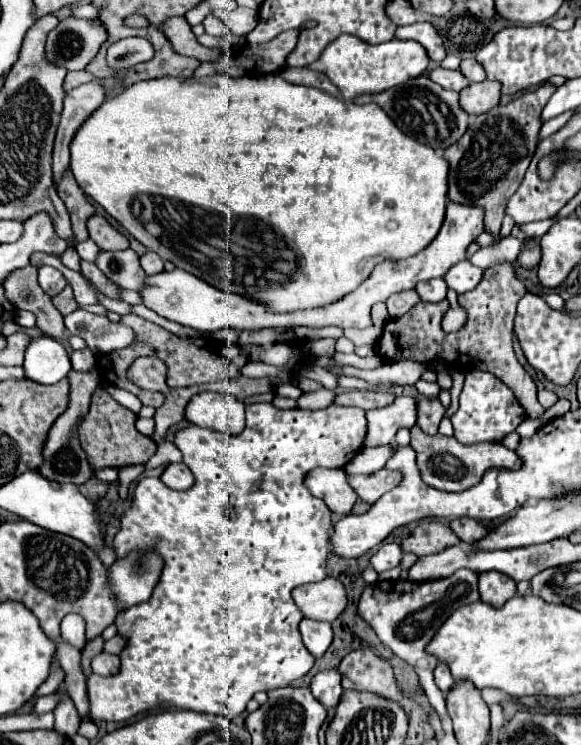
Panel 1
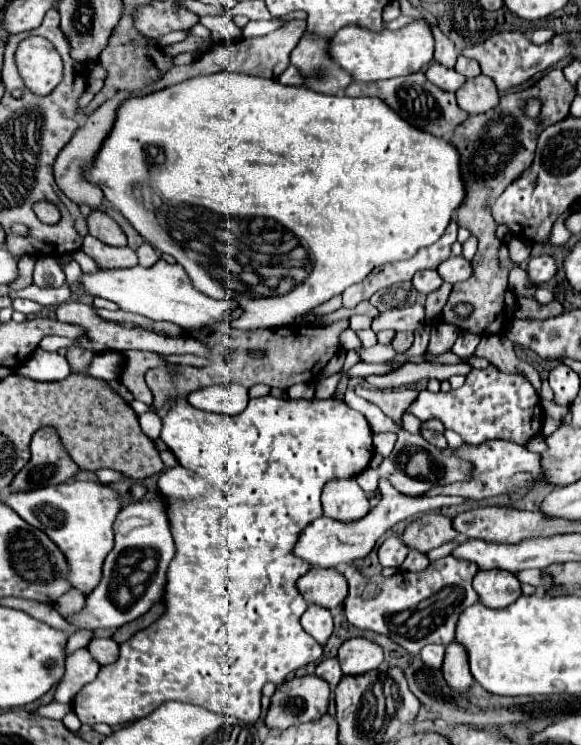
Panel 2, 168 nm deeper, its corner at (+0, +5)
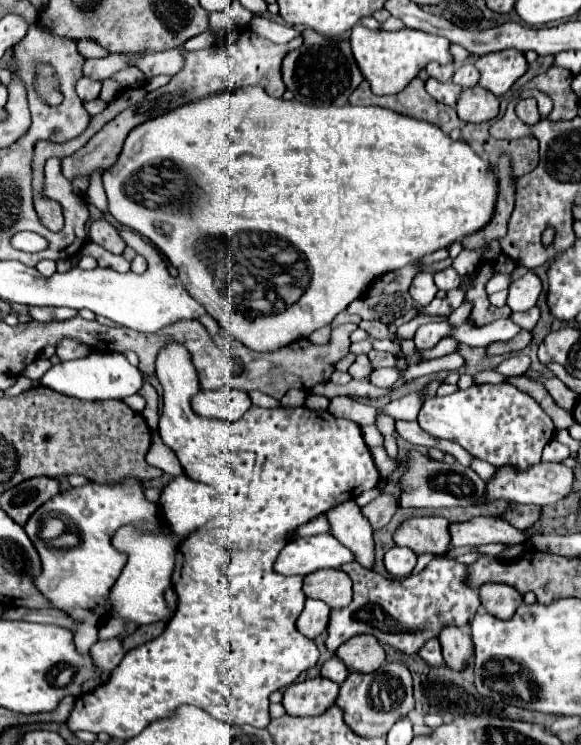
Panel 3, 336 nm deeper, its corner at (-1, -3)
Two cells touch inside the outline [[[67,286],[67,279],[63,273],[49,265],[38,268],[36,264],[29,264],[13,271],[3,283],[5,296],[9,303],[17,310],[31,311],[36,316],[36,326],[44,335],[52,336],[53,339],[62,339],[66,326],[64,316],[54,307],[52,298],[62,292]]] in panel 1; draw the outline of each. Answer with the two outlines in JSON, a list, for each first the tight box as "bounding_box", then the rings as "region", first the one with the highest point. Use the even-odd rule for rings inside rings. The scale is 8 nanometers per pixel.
[{"bounding_box":[3,264,66,339],"region":[[[29,264],[13,271],[3,283],[5,296],[9,303],[17,310],[31,311],[36,316],[36,326],[44,335],[52,336],[53,339],[62,339],[66,326],[64,325],[64,316],[54,307],[52,298],[42,290],[38,284],[39,268],[36,264]]]},{"bounding_box":[38,265,67,298],"region":[[[43,265],[43,267],[39,268],[38,284],[47,295],[53,298],[66,288],[67,279],[59,269]]]}]

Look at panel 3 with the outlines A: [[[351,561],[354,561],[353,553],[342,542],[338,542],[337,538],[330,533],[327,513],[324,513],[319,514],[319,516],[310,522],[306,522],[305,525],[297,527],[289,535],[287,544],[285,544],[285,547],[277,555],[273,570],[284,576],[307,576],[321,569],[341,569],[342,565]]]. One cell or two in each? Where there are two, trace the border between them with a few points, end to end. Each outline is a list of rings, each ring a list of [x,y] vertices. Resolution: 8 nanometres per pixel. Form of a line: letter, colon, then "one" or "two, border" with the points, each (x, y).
A: two, border (329, 533), (316, 533), (288, 541)

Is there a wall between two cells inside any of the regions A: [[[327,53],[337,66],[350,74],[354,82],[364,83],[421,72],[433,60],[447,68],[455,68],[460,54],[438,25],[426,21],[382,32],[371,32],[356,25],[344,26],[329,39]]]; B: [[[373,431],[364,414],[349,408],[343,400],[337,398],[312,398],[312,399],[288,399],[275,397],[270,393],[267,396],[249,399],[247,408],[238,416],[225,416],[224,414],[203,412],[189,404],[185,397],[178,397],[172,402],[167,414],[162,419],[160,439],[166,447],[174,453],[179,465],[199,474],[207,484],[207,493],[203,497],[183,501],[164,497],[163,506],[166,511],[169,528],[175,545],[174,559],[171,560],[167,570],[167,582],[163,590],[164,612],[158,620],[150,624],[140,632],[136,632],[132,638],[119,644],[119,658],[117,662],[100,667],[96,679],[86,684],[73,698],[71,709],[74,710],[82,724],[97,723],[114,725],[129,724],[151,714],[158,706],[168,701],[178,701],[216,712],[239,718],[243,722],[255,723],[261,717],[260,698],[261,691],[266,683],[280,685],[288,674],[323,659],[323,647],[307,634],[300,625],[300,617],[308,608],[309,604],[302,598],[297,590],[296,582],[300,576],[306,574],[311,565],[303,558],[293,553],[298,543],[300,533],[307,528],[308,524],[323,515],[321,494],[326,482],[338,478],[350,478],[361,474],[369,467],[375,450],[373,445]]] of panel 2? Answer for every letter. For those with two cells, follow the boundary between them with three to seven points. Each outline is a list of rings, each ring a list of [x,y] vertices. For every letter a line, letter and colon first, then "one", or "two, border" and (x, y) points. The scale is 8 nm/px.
A: two, border (427, 22), (426, 25), (434, 42), (434, 59)
B: one

